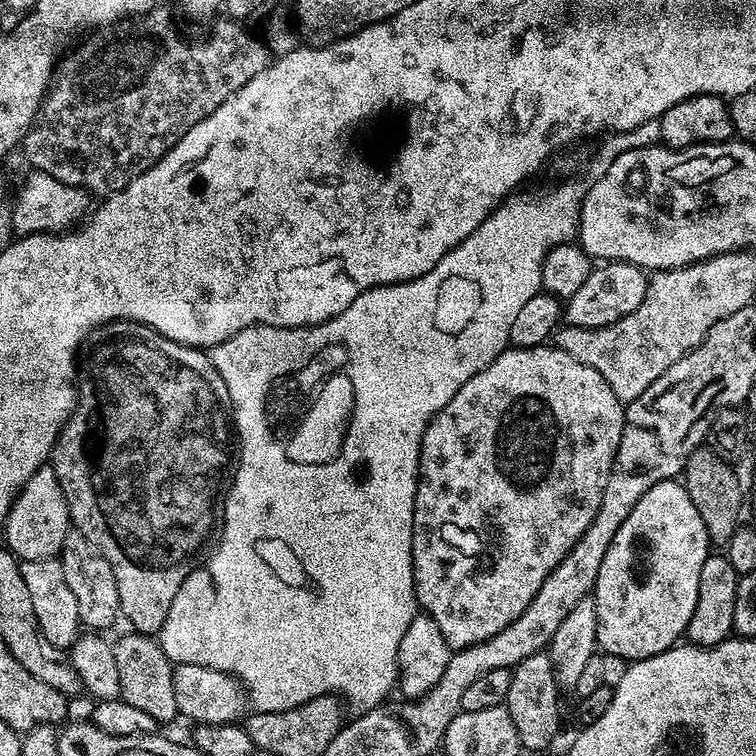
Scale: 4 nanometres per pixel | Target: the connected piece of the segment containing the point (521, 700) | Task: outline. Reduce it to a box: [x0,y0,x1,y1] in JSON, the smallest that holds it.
[506,651,562,752]

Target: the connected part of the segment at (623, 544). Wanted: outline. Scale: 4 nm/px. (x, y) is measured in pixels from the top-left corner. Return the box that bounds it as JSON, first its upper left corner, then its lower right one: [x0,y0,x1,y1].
[594,479,710,662]

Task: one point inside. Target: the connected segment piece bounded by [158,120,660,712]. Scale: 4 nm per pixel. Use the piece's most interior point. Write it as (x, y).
(308, 593)

